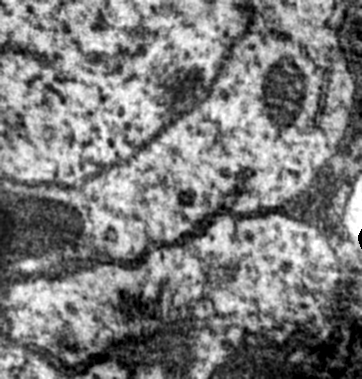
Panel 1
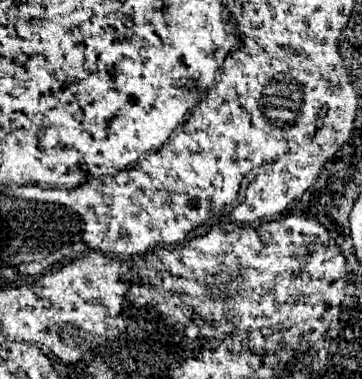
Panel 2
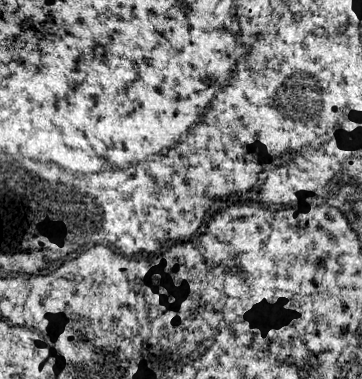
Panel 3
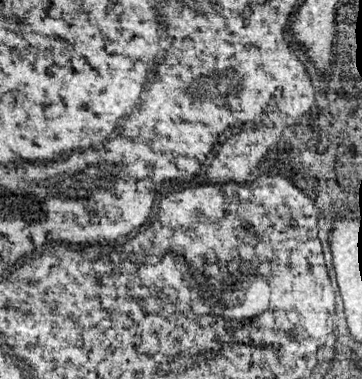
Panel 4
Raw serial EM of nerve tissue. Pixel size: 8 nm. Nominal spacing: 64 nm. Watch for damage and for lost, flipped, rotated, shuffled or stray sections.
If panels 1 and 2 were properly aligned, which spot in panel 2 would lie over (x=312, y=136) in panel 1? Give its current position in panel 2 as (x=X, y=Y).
(x=316, y=139)

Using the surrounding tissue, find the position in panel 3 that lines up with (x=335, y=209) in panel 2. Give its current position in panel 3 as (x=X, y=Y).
(x=355, y=205)

